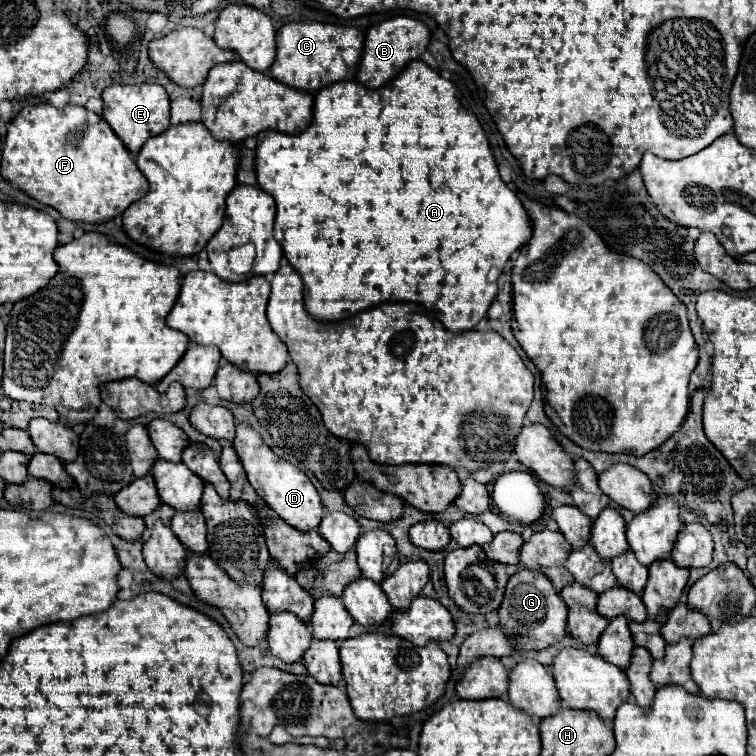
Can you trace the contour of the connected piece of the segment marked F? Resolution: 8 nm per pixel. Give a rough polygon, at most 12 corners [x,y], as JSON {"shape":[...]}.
{"shape":[[25,106],[1,176],[103,224],[149,192],[99,114]]}

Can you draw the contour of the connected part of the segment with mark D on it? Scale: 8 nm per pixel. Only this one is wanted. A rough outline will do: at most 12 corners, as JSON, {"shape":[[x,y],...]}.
{"shape":[[249,424],[233,450],[265,504],[299,532],[325,508],[311,480]]}

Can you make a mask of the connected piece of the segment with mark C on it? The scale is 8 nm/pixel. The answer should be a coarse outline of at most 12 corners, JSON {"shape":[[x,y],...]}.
{"shape":[[287,22],[269,74],[315,94],[355,80],[341,56],[361,50],[351,26]]}

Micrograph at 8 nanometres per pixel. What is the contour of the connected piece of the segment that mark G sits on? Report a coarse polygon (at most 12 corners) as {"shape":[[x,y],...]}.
{"shape":[[523,566],[509,578],[499,626],[533,638],[563,640],[567,608],[549,578]]}

